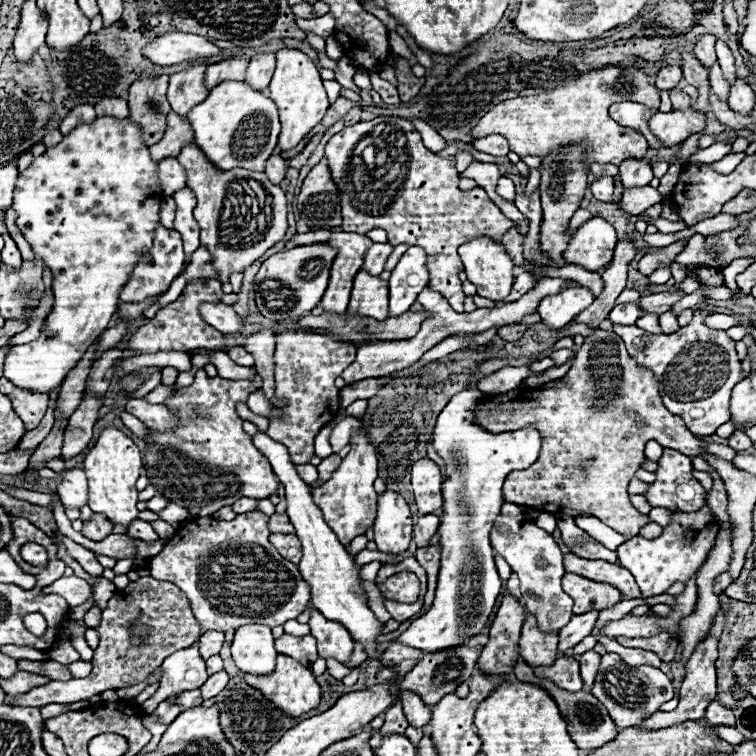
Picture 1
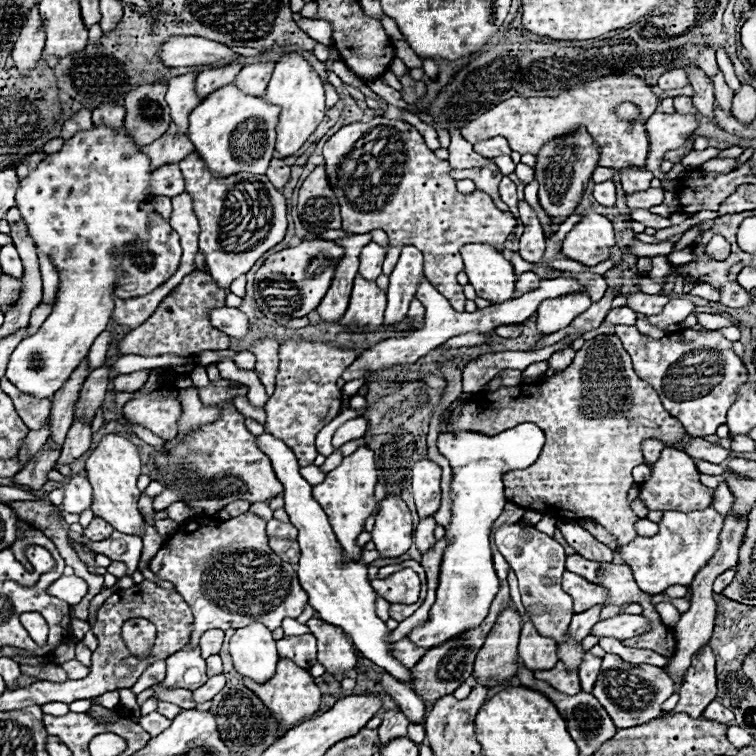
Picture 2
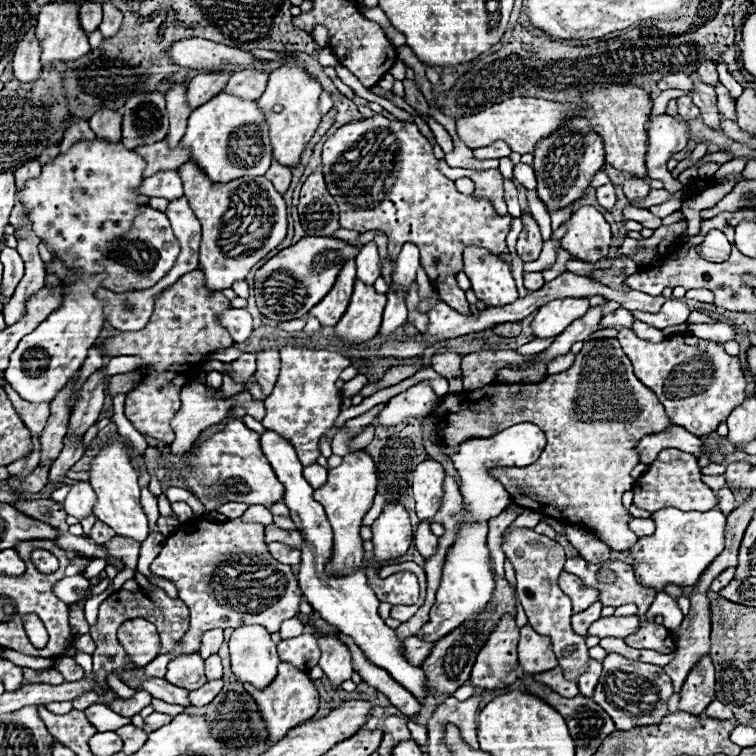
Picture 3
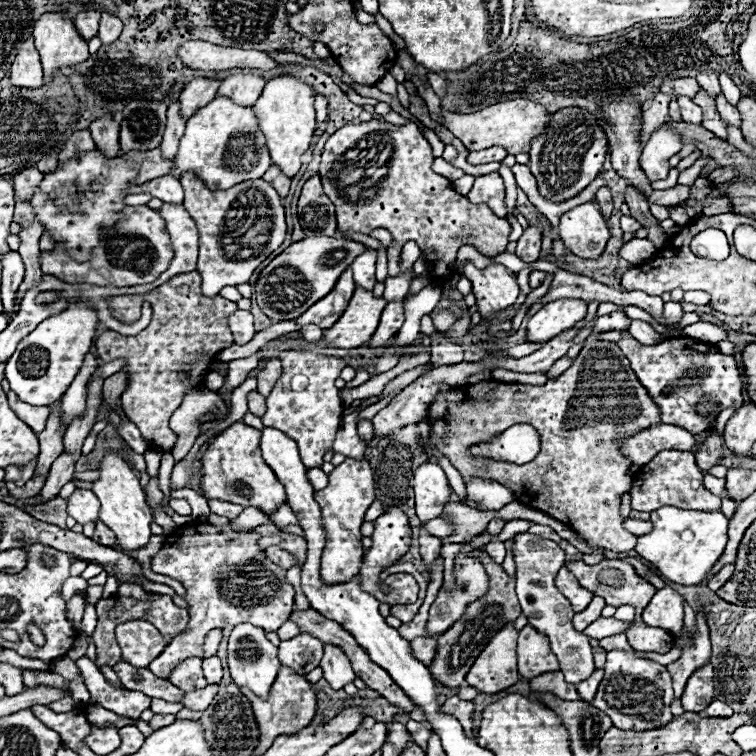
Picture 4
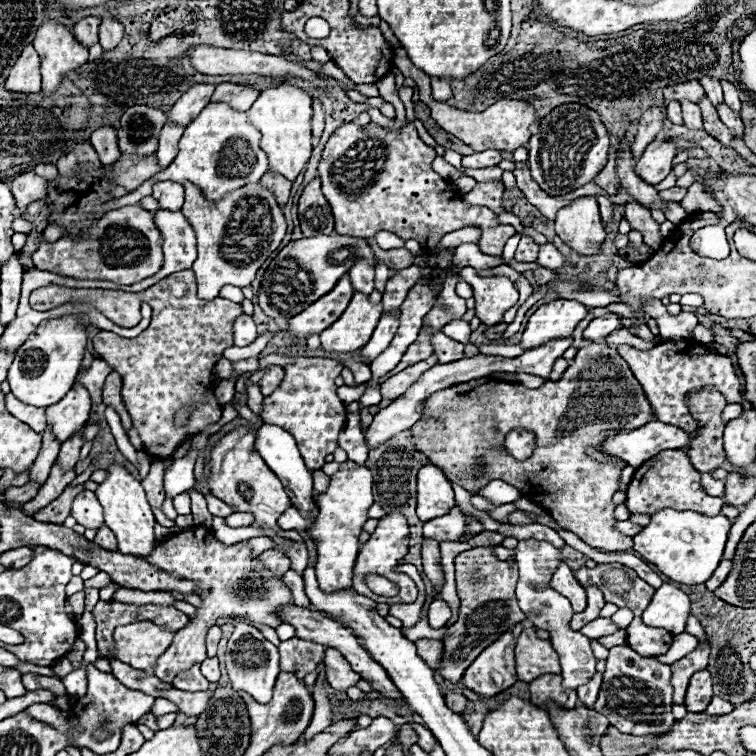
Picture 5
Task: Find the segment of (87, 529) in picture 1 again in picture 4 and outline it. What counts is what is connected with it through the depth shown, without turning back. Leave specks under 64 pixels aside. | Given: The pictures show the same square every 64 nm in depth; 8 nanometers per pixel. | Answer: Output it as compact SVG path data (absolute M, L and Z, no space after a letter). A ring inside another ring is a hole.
M96 522L96 530L94 530L94 536L92 536L94 542L102 544L102 546L112 546L116 536L112 534L112 530L108 530L108 526L104 526L102 522Z

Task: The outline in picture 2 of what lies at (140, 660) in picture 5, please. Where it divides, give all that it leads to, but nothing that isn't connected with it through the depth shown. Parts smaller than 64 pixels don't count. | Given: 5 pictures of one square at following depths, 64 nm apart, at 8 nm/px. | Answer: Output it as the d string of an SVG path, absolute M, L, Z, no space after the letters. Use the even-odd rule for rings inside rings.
M128 620L122 626L122 638L136 656L144 656L144 650L152 648L152 642L156 638L156 628L148 620Z

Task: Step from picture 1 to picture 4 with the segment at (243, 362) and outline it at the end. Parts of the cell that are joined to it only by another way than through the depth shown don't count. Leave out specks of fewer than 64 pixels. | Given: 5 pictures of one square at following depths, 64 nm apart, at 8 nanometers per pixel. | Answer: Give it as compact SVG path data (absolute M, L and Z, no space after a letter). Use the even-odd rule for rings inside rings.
M248 356L248 358L240 358L240 360L232 360L228 362L228 374L226 374L226 384L222 386L222 392L230 392L234 388L238 388L248 374L258 366L258 356Z

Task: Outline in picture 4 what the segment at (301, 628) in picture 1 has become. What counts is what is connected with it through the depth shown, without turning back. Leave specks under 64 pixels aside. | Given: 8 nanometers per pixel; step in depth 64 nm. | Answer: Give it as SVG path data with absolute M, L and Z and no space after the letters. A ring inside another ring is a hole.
M286 620L286 622L280 626L280 630L278 630L280 640L290 640L290 638L294 638L294 636L298 636L298 634L300 634L300 630L298 630L298 626L296 626L292 620Z

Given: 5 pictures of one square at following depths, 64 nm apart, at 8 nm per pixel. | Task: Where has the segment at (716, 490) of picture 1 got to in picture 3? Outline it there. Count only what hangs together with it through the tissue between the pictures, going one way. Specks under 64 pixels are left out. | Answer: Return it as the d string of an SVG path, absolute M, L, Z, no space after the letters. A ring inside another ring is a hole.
M728 486L720 488L716 496L718 496L718 510L722 514L730 514L736 508L736 498L734 498L734 494L732 494L732 490Z

